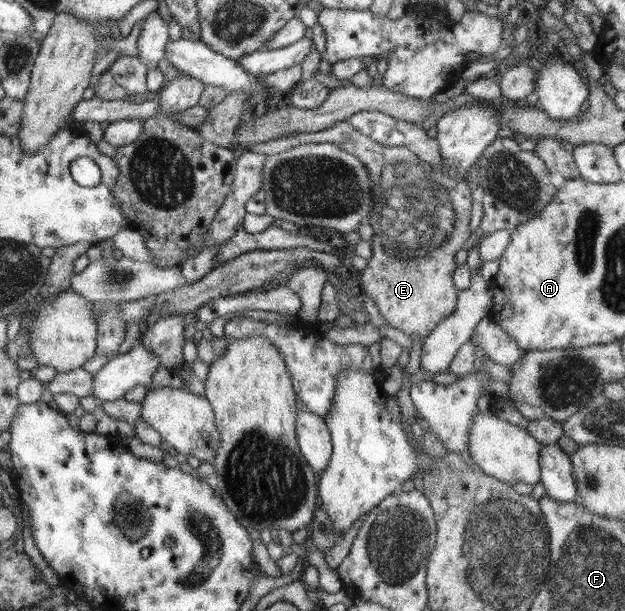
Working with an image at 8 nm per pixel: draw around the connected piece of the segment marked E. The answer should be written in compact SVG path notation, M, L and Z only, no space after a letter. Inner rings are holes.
M349 119L336 122L322 131L297 133L289 137L251 143L246 150L269 157L301 144L322 141L335 143L339 148L357 156L369 169L371 183L374 183L374 186L371 186L373 212L367 218L375 232L369 242L373 256L369 258L366 268L361 271L363 296L367 296L375 303L383 318L393 328L399 328L409 337L415 336L417 340L424 341L443 318L455 312L457 306L458 290L453 282L457 266L455 256L457 251L467 249L465 241L471 234L469 220L472 216L472 192L467 182L453 180L440 169L423 163L407 147L387 146L375 142L370 136L355 130Z

